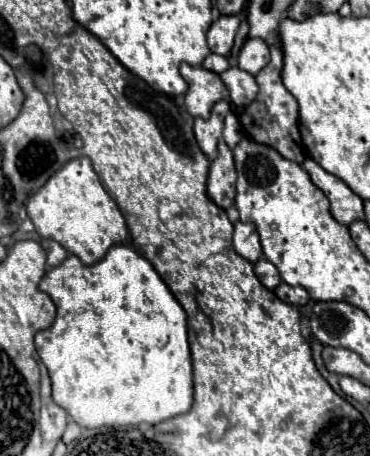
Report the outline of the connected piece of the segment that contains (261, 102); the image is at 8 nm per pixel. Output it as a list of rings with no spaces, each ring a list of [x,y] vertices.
[[[278,39],[270,45],[270,63],[256,75],[256,83],[258,83],[258,97],[240,115],[240,123],[242,123],[244,131],[254,141],[276,149],[286,159],[302,163],[306,151],[302,149],[302,139],[300,139],[300,131],[298,131],[298,103],[286,91],[286,87],[282,83],[282,51],[278,45]]]

